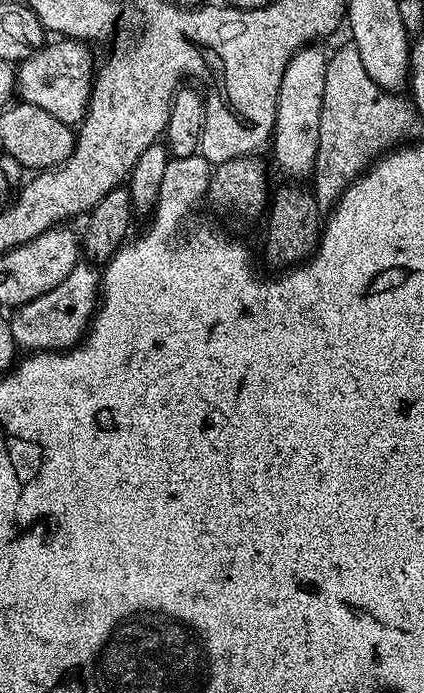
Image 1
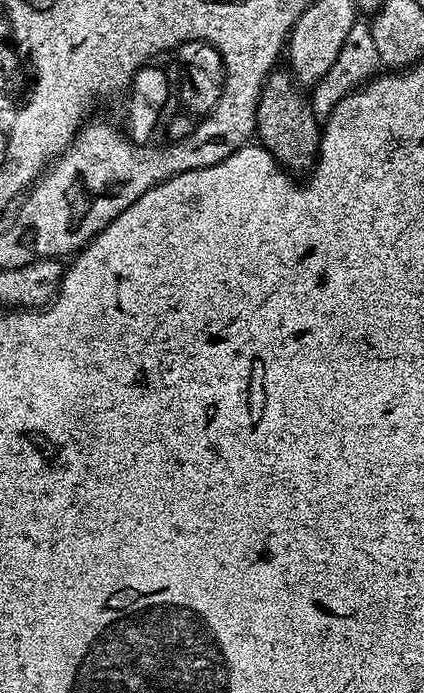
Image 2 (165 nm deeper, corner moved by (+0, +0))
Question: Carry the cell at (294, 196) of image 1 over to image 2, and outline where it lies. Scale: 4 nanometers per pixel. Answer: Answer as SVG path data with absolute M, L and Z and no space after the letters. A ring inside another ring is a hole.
M273 70L266 78L257 102L255 135L258 143L292 174L311 173L320 155L321 125L312 109L312 101L305 89L288 70Z

